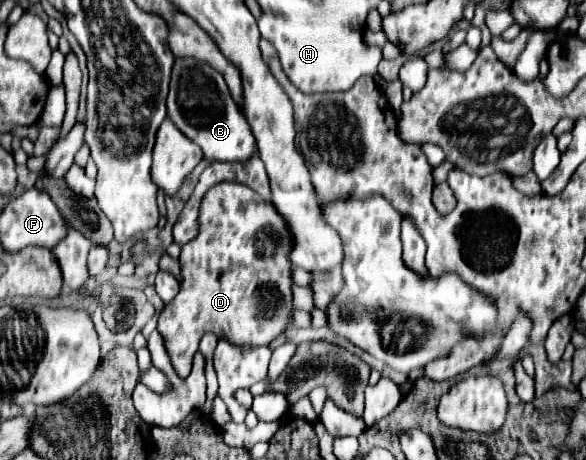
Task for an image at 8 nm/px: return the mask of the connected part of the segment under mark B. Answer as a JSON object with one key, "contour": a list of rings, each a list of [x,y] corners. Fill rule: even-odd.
{"contour":[[[177,58],[173,64],[167,118],[195,144],[201,146],[207,160],[243,162],[257,150],[251,128],[243,112],[233,102],[223,76],[207,62],[197,58]],[[197,120],[197,122],[195,122]]]}

